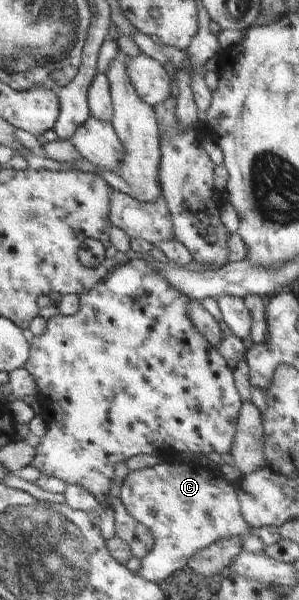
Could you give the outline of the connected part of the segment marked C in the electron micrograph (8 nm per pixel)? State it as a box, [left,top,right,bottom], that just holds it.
[119,459,253,584]

